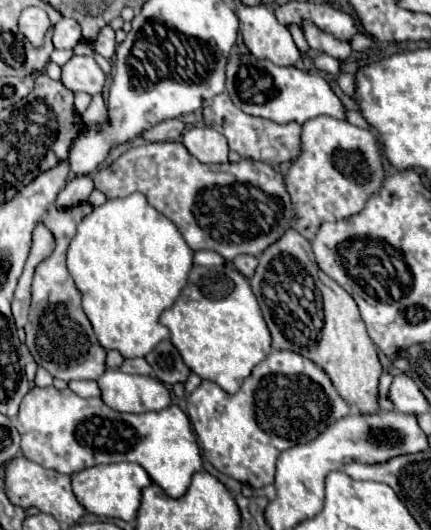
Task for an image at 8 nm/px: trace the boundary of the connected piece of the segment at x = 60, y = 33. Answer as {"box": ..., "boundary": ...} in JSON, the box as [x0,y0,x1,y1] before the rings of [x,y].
{"box":[54,18,82,50],"boundary":[[[62,18],[56,26],[54,26],[54,46],[56,48],[66,48],[66,50],[72,50],[78,42],[82,40],[82,34],[80,34],[80,24],[72,18]]]}

